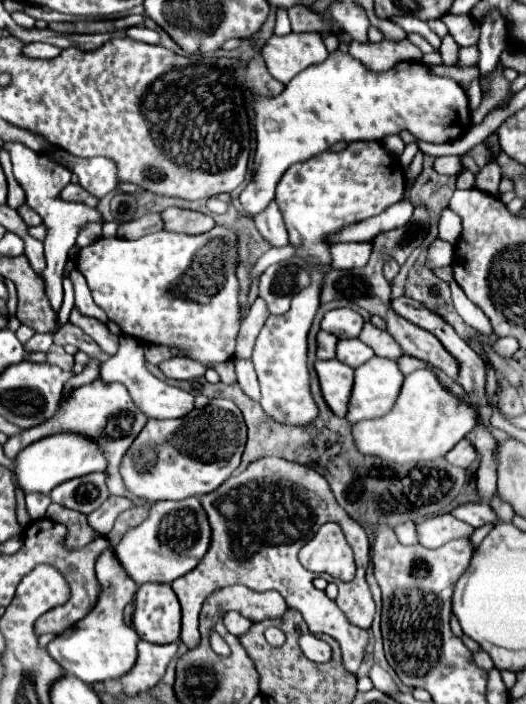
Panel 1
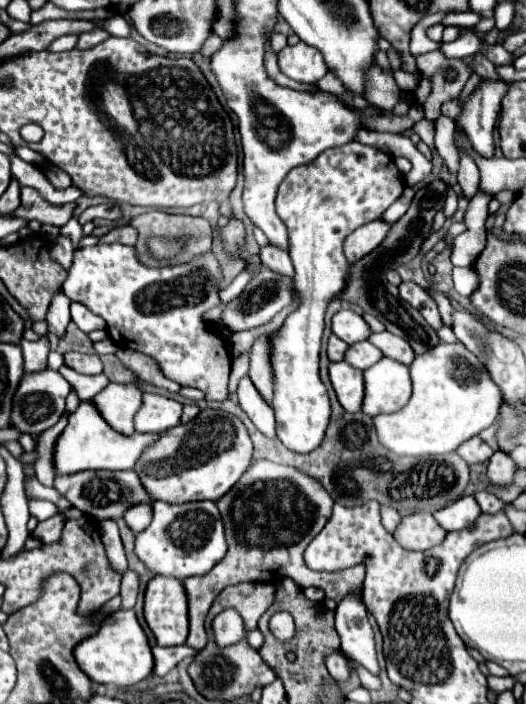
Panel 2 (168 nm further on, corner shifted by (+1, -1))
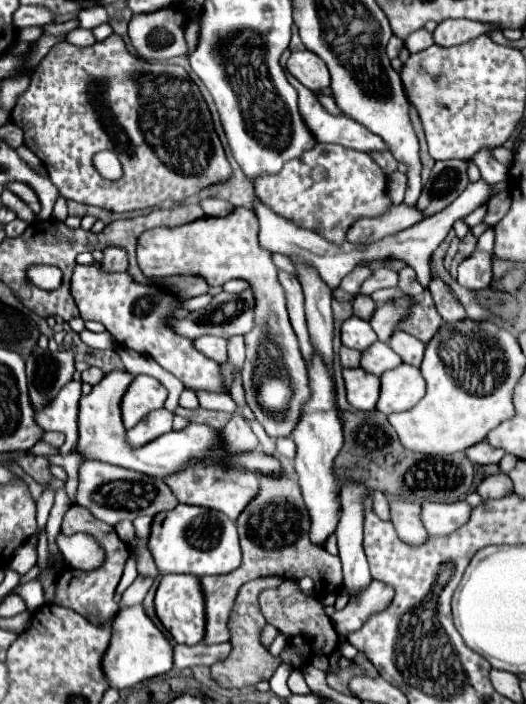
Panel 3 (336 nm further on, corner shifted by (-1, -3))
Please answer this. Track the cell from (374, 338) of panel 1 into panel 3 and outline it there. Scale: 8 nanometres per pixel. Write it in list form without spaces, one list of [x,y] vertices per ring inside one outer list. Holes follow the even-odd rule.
[[[396,331],[390,341],[388,341],[390,349],[396,351],[404,363],[412,365],[412,367],[420,367],[422,363],[422,355],[424,355],[424,343],[420,343],[416,337],[404,333],[404,331]]]

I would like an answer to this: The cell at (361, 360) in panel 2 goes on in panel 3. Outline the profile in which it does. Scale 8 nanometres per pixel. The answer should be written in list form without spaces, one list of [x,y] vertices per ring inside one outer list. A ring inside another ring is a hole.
[[[376,341],[372,343],[364,353],[362,353],[362,359],[360,359],[360,367],[366,371],[366,373],[372,373],[372,375],[382,375],[384,371],[388,369],[394,369],[402,363],[402,359],[382,341]]]

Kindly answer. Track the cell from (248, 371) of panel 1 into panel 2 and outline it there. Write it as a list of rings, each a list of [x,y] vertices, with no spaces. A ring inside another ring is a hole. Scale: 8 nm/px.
[[[242,377],[238,383],[238,399],[244,413],[250,421],[258,427],[258,431],[270,439],[276,439],[276,425],[274,425],[274,411],[272,407],[260,397],[256,387],[248,377]]]

